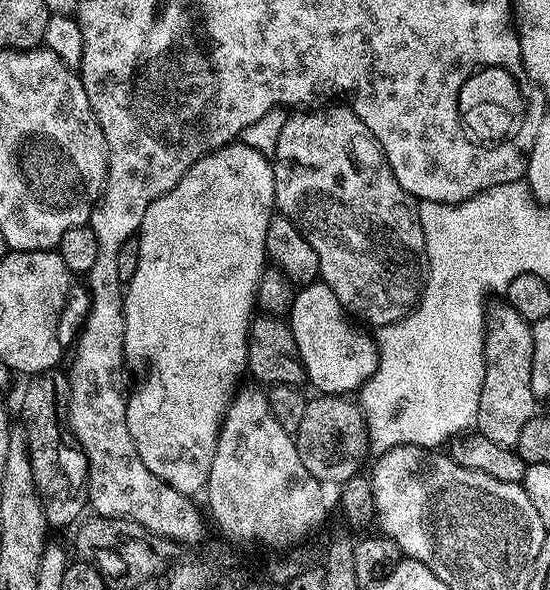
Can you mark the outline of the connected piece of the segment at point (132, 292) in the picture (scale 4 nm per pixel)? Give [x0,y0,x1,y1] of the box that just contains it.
[125,144,275,495]

